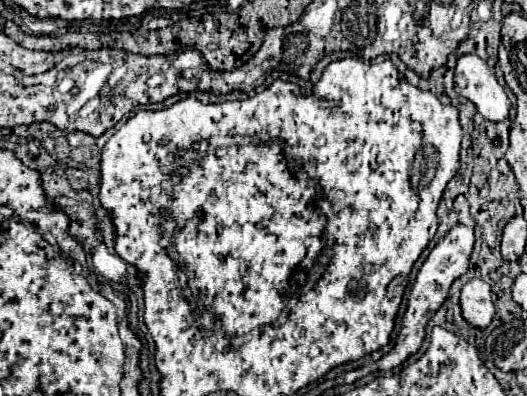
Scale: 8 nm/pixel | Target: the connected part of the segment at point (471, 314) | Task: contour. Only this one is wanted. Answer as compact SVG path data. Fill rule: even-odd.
M471 279L461 289L461 311L463 319L469 321L473 327L487 327L495 317L489 283L481 279Z

